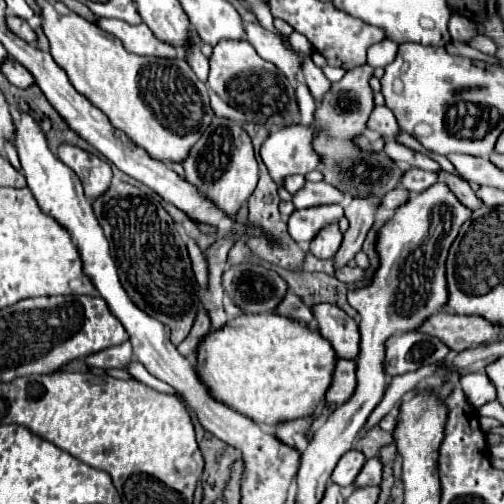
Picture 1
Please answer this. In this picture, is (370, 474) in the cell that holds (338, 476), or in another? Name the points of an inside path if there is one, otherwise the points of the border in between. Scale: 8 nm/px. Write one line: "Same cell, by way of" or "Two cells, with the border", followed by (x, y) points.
Two cells, with the border (352, 488), (356, 476), (358, 476), (360, 470), (362, 470), (362, 468), (364, 467), (365, 461), (367, 459)

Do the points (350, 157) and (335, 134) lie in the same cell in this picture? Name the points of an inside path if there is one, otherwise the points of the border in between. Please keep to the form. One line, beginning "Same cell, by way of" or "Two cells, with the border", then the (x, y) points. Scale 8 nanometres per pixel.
Same cell, by way of (340, 144)

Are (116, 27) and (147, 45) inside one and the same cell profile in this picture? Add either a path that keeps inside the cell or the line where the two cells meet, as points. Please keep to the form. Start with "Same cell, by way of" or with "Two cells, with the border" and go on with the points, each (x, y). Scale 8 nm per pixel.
Same cell, by way of (131, 35)

